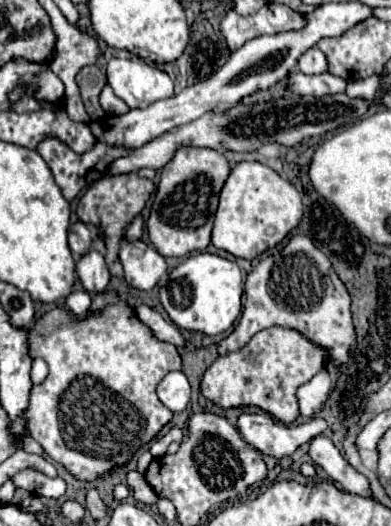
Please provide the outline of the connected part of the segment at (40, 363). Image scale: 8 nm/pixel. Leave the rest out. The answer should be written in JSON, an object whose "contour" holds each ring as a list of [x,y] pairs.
{"contour":[[[40,357],[34,359],[34,363],[32,363],[32,381],[38,385],[46,377],[48,377],[48,363],[44,359],[40,359]]]}

